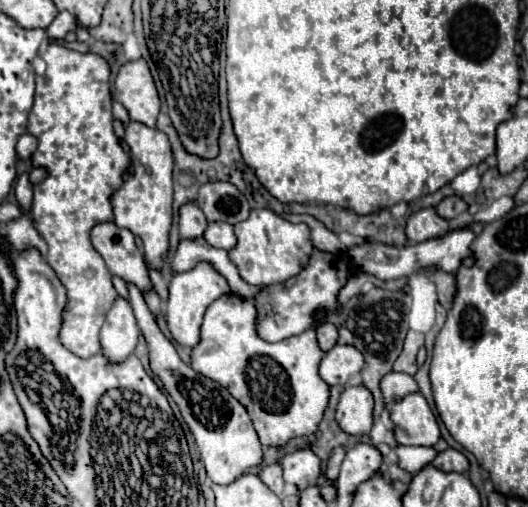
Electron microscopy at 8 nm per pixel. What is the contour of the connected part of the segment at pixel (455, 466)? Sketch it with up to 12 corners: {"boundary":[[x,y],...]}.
{"boundary":[[448,448],[434,462],[442,472],[468,472],[468,458]]}

